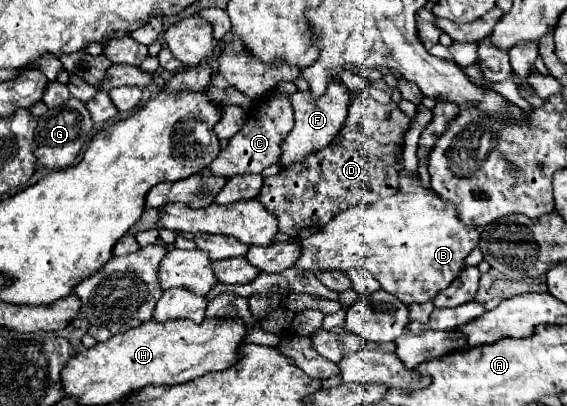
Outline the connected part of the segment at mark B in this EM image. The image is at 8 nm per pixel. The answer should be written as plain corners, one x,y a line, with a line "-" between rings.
400,170
400,192
390,198
366,204
360,202
344,212
338,212
330,224
320,230
318,234
304,238
300,242
302,256
296,262
296,268
302,270
350,270
350,268
364,268
382,284
382,290
400,298
404,304
414,302
428,302
434,300
440,290
444,290
452,280
460,276
466,268
466,256
478,246
480,234
476,228
468,228
460,222
456,206
446,204
432,192
432,188
424,188
420,180
412,178
412,172

